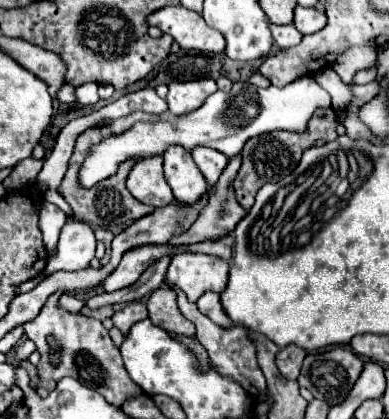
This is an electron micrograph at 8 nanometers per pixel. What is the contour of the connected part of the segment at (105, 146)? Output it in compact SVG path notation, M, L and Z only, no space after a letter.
M312 76L298 78L290 82L284 88L258 88L250 82L236 82L230 92L214 92L206 98L206 102L186 114L178 116L176 122L158 120L158 122L136 122L122 134L112 134L108 138L102 138L100 144L92 146L86 154L80 172L78 172L78 184L82 188L92 188L94 184L114 176L118 172L118 166L126 160L142 160L150 156L162 156L166 148L178 144L192 152L196 146L210 146L218 152L222 152L226 158L236 156L248 138L274 132L274 130L290 130L290 132L304 132L308 120L318 108L330 108L330 94L320 88L320 84Z

